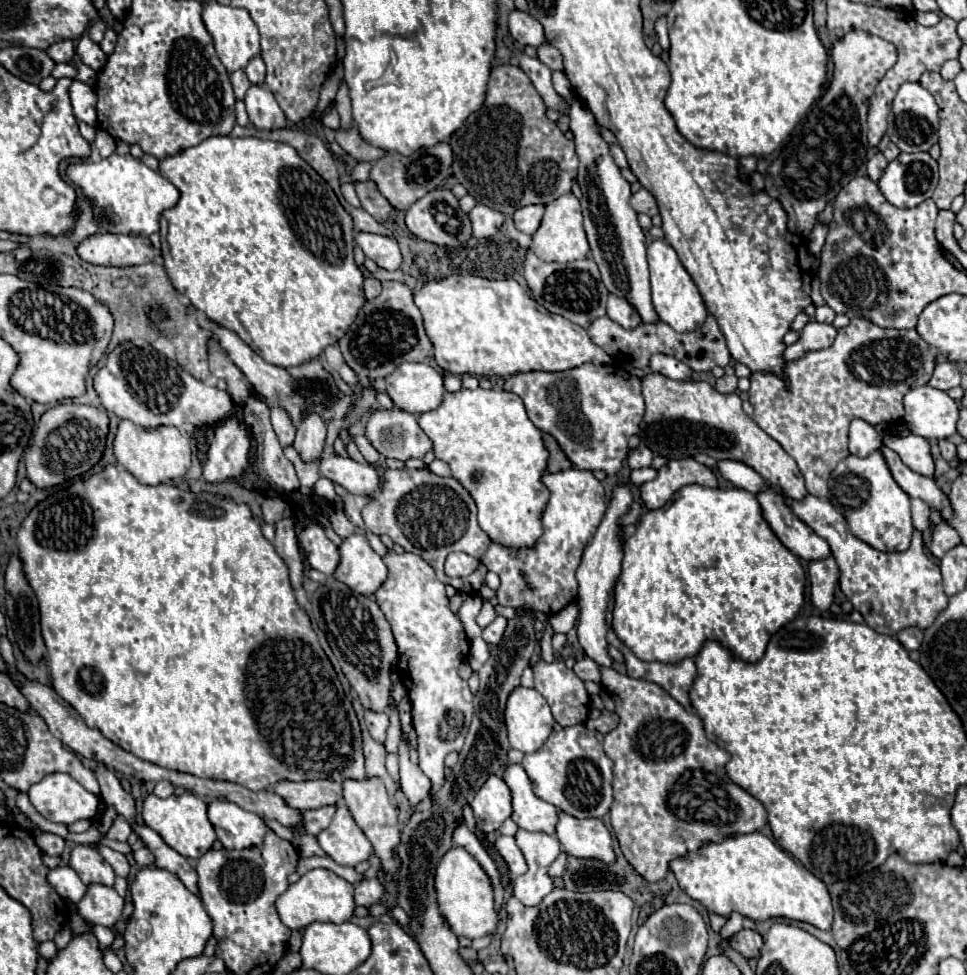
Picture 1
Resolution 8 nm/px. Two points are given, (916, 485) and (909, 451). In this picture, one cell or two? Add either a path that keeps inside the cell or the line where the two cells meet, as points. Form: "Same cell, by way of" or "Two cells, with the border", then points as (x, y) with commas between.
Two cells, with the border (883, 445), (897, 452), (902, 462), (910, 470), (922, 474), (922, 476), (935, 477)

